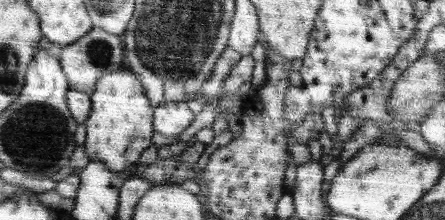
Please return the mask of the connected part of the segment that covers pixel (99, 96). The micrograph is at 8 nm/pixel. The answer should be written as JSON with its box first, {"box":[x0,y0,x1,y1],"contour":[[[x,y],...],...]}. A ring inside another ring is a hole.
{"box":[85,67,154,172],"contour":[[[127,67],[104,75],[93,94],[93,113],[87,121],[85,146],[91,160],[106,163],[114,172],[123,172],[152,145],[154,135],[153,108],[139,78]]]}

